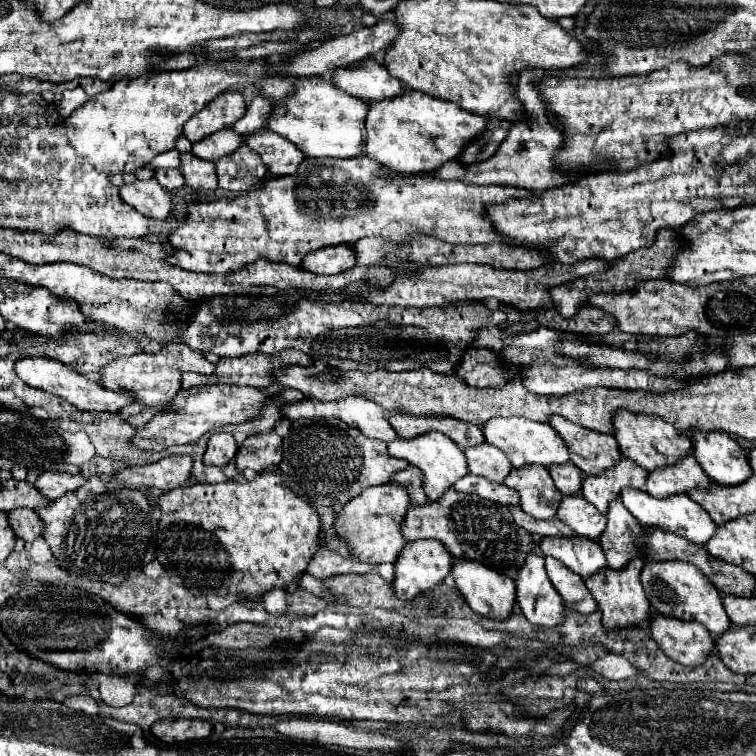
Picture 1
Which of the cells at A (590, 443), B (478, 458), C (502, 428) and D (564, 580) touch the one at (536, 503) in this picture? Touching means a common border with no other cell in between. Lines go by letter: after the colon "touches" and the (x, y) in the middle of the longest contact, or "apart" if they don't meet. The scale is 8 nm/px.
A: apart
B: touches (507, 475)
C: touches (532, 464)
D: apart

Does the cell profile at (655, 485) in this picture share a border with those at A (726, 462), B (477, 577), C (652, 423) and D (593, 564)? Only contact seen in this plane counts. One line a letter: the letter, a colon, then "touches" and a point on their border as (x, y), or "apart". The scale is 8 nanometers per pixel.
A: touches (701, 468)
B: apart
C: touches (672, 464)
D: apart

